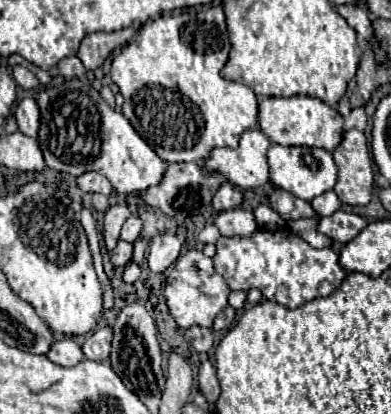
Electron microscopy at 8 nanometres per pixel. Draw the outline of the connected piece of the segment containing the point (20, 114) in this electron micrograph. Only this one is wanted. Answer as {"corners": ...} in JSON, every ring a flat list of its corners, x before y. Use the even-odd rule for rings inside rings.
{"corners":[[26,97,16,107,16,123,18,129,28,137,38,137,38,125,40,125,40,111,36,105,36,99]]}

